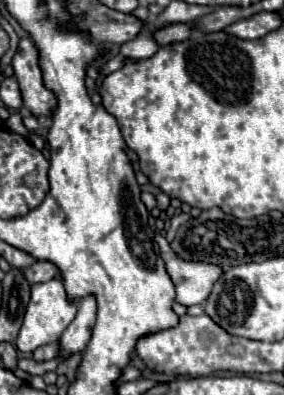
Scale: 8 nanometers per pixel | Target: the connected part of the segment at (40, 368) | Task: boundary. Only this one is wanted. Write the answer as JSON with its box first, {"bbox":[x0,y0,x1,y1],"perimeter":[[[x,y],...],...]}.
{"bbox":[17,359,61,375],"perimeter":[[[19,359],[17,367],[29,375],[45,375],[47,371],[55,371],[61,365],[61,359],[53,359],[53,361],[45,361],[39,363],[35,359]]]}

